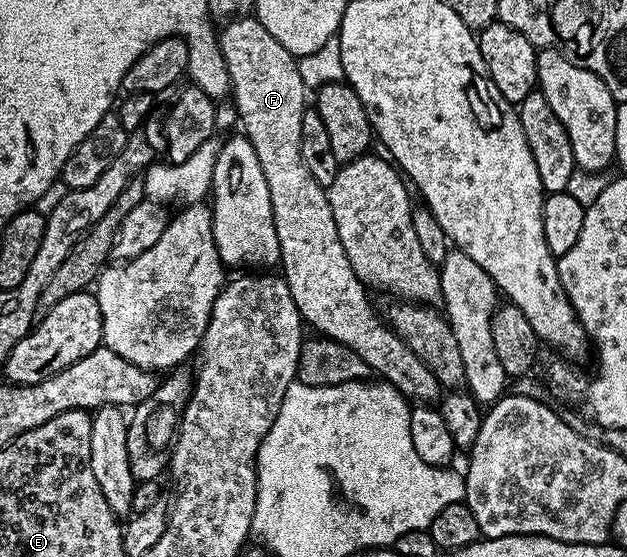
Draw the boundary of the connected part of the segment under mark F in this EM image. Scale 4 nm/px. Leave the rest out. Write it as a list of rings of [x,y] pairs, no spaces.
[[[255,17],[232,18],[224,22],[222,27],[217,35],[219,48],[229,69],[238,122],[242,134],[246,135],[257,153],[257,161],[261,161],[261,173],[265,173],[265,181],[269,185],[273,225],[277,229],[279,242],[281,278],[287,282],[289,293],[304,324],[310,330],[312,327],[315,330],[312,332],[318,333],[322,338],[332,339],[353,349],[353,353],[357,353],[357,357],[361,357],[361,361],[365,361],[365,365],[369,365],[380,380],[393,384],[412,404],[438,404],[441,388],[437,377],[433,377],[433,372],[425,366],[425,361],[421,361],[421,357],[417,357],[417,353],[413,353],[413,349],[409,349],[409,345],[405,345],[405,341],[395,335],[381,318],[380,312],[378,315],[371,308],[368,288],[357,277],[357,273],[353,273],[353,265],[349,265],[349,257],[345,257],[345,245],[341,245],[341,237],[337,237],[337,221],[333,221],[327,188],[313,181],[313,173],[309,173],[309,169],[305,169],[305,161],[301,161],[301,117],[309,103],[309,91],[301,81],[296,57]]]

